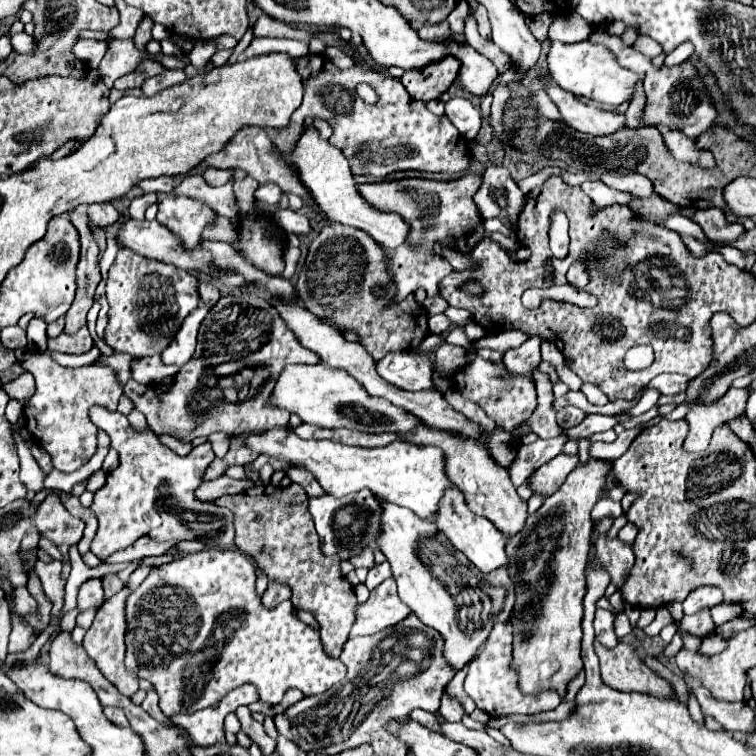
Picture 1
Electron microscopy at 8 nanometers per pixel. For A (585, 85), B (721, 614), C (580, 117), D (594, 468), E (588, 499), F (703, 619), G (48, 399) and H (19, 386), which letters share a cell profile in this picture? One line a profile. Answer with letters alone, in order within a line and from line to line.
A
B
C
D E
F
G
H

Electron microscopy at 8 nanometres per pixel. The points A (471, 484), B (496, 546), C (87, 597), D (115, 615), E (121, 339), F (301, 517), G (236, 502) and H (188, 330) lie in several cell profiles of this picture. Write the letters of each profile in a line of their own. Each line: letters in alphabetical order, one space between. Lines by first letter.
A
B
C
D
E
F G
H

